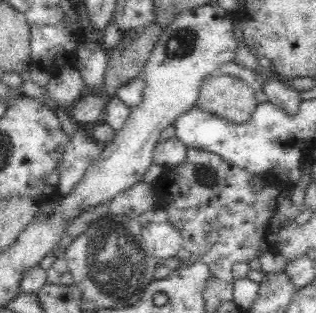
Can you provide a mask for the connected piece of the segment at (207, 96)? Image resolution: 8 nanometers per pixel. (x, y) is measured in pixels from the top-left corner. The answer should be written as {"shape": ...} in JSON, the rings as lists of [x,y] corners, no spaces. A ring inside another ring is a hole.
{"shape":[[[220,72],[203,78],[197,94],[196,106],[212,112],[235,124],[251,118],[255,108],[255,90],[240,77],[222,75]]]}

